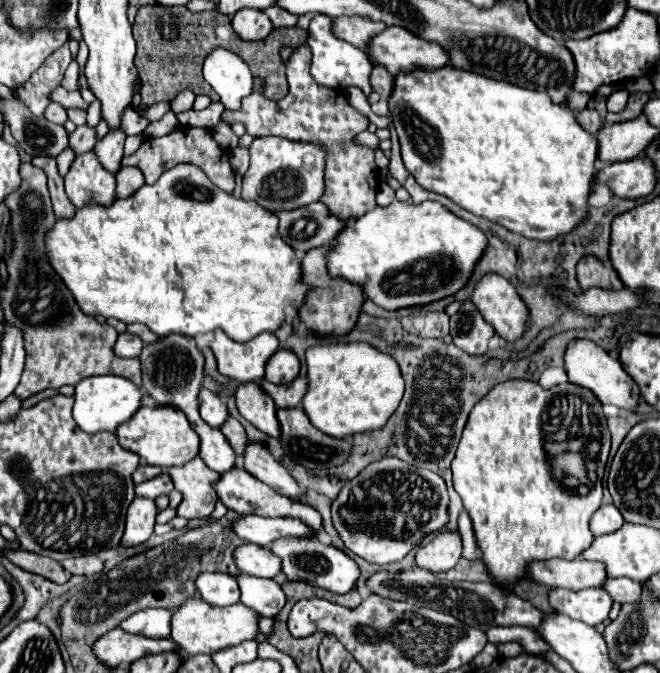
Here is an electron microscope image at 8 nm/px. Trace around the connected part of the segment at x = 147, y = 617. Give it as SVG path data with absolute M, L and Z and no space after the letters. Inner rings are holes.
M150 608L150 610L136 612L134 616L128 616L118 628L124 628L124 632L130 632L130 634L142 634L150 638L168 638L170 618L172 618L170 610Z

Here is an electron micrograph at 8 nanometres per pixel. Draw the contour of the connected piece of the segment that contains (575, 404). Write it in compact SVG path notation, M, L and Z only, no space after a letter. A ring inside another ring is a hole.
M516 378L506 380L502 384L496 384L470 412L468 422L464 426L456 456L452 460L452 474L454 474L454 488L460 494L464 508L468 510L472 522L474 522L474 534L476 542L484 552L484 562L488 564L490 574L500 582L516 582L518 578L524 578L524 568L532 560L550 560L550 558L564 558L574 560L578 554L588 548L594 540L588 520L590 516L600 508L602 504L602 474L610 452L610 430L606 426L606 416L602 412L602 404L598 404L598 398L594 392L588 392L588 388L578 388L572 382L558 384L550 390L544 390L538 382ZM546 408L554 408L558 412L584 412L578 408L592 408L588 412L594 412L600 422L600 456L596 466L596 482L588 490L588 494L578 494L568 488L564 488L560 482L552 476L552 466L548 464L548 456L544 450L544 436L542 436L542 412Z

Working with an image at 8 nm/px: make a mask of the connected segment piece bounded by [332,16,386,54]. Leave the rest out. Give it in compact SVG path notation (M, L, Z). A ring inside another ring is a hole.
M338 16L338 18L332 18L332 32L334 36L338 36L340 40L346 40L348 44L356 46L356 48L362 48L366 54L368 54L368 48L370 48L370 38L376 36L378 32L382 32L386 28L386 24L382 22L372 22L368 18L360 18L360 16L354 16L354 18L348 18L348 16Z

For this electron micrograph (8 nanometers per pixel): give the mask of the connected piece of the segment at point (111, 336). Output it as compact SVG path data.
M24 162L20 166L20 176L22 184L16 192L6 196L6 206L10 208L12 214L12 234L14 234L14 250L10 258L6 260L8 264L8 284L2 292L2 310L8 322L14 326L20 326L24 330L24 348L26 348L26 366L22 372L22 380L14 394L24 400L44 388L60 388L64 384L78 384L84 376L90 374L114 374L122 376L128 380L134 380L134 384L142 384L142 370L140 370L140 360L138 358L120 358L114 356L114 344L118 338L118 332L112 326L100 326L92 316L86 316L78 304L74 302L72 294L64 286L64 282L58 278L58 274L52 270L44 256L44 234L46 230L54 224L54 212L48 188L46 188L46 174L32 166L30 162Z

